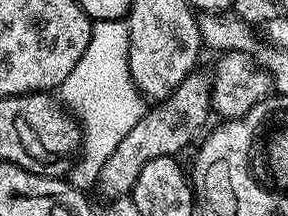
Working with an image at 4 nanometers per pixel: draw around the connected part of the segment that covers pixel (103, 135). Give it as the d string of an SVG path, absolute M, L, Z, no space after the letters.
M96 21L92 25L89 48L85 48L81 60L77 60L77 68L69 72L62 86L58 87L57 94L83 129L81 157L72 165L69 181L78 190L87 192L90 186L94 187L98 183L101 168L105 168L105 160L117 152L117 144L129 136L133 124L137 124L137 120L141 120L145 113L145 99L135 87L129 72L129 32L126 21Z

